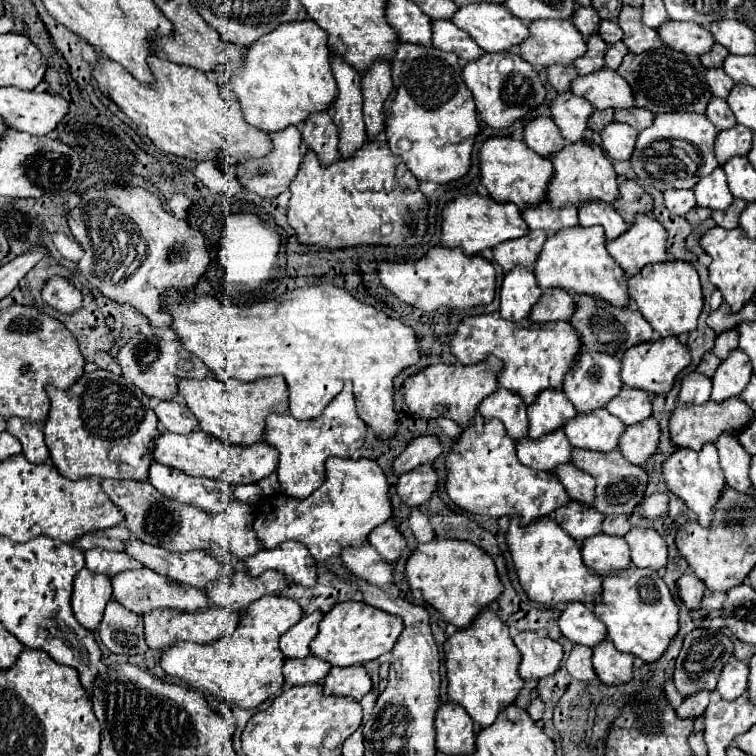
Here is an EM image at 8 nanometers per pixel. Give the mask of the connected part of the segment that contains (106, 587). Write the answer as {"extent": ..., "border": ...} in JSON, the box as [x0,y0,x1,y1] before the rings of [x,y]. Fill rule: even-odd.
{"extent":[73,567,111,631],"border":[[[87,567],[81,569],[73,583],[73,613],[75,619],[89,631],[95,631],[101,623],[105,603],[111,599],[111,581],[105,575],[93,573]]]}

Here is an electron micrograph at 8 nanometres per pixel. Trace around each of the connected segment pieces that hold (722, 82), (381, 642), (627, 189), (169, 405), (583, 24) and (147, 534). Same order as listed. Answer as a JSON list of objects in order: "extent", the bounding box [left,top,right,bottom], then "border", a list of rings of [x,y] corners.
[{"extent":[705,67,735,99],"border":[[[713,67],[713,69],[707,69],[705,79],[707,79],[709,87],[711,87],[711,93],[713,93],[715,97],[721,97],[721,99],[725,99],[725,95],[729,95],[731,87],[735,85],[735,83],[725,75],[723,69],[715,69],[715,67]]]},{"extent":[311,601,403,667],"border":[[[345,601],[335,605],[321,621],[321,631],[317,633],[317,639],[313,639],[311,643],[311,653],[339,667],[363,665],[367,661],[381,657],[383,653],[389,653],[397,643],[401,631],[403,631],[401,619],[377,607],[371,607],[363,601]]]},{"extent":[613,179,653,223],"border":[[[625,179],[619,185],[619,197],[613,201],[613,207],[627,223],[633,223],[637,213],[651,213],[653,201],[635,179]]]},{"extent":[155,401,197,433],"border":[[[161,401],[155,407],[155,413],[163,429],[171,433],[191,433],[197,429],[197,417],[179,401]]]},{"extent":[571,5,601,37],"border":[[[579,5],[579,7],[575,9],[571,21],[573,21],[573,25],[575,25],[581,33],[585,33],[585,37],[589,37],[591,33],[597,33],[597,23],[599,23],[601,19],[599,19],[599,15],[597,15],[597,11],[595,11],[593,7],[581,7],[581,5]]]},{"extent":[101,479,211,551],"border":[[[103,479],[101,487],[111,497],[111,501],[123,511],[127,529],[131,531],[133,537],[145,543],[151,543],[151,545],[161,545],[169,551],[205,549],[209,545],[209,537],[211,537],[211,515],[209,513],[163,497],[149,481]]]}]

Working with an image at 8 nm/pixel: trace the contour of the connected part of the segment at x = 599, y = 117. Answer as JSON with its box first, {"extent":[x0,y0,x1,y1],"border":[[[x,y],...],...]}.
{"extent":[589,109,613,131],"border":[[[605,109],[605,111],[593,111],[589,117],[589,129],[593,131],[601,131],[601,127],[605,127],[605,123],[613,121],[613,109]]]}

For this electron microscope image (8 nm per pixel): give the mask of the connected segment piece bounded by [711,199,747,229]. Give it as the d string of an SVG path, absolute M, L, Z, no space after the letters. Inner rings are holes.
M735 199L725 211L713 211L713 221L719 225L719 227L723 227L723 229L733 229L733 227L737 227L737 221L739 221L739 215L741 215L741 211L747 207L747 201L743 201L743 199Z

